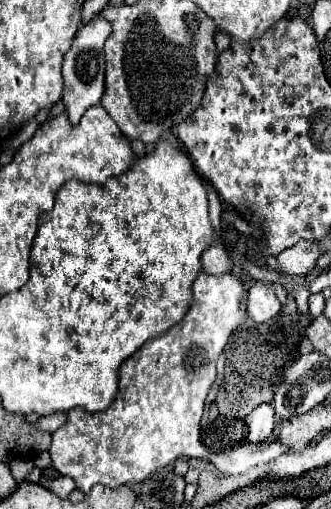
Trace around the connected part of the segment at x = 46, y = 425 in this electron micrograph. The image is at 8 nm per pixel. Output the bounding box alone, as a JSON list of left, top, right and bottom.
[37,413,67,433]

